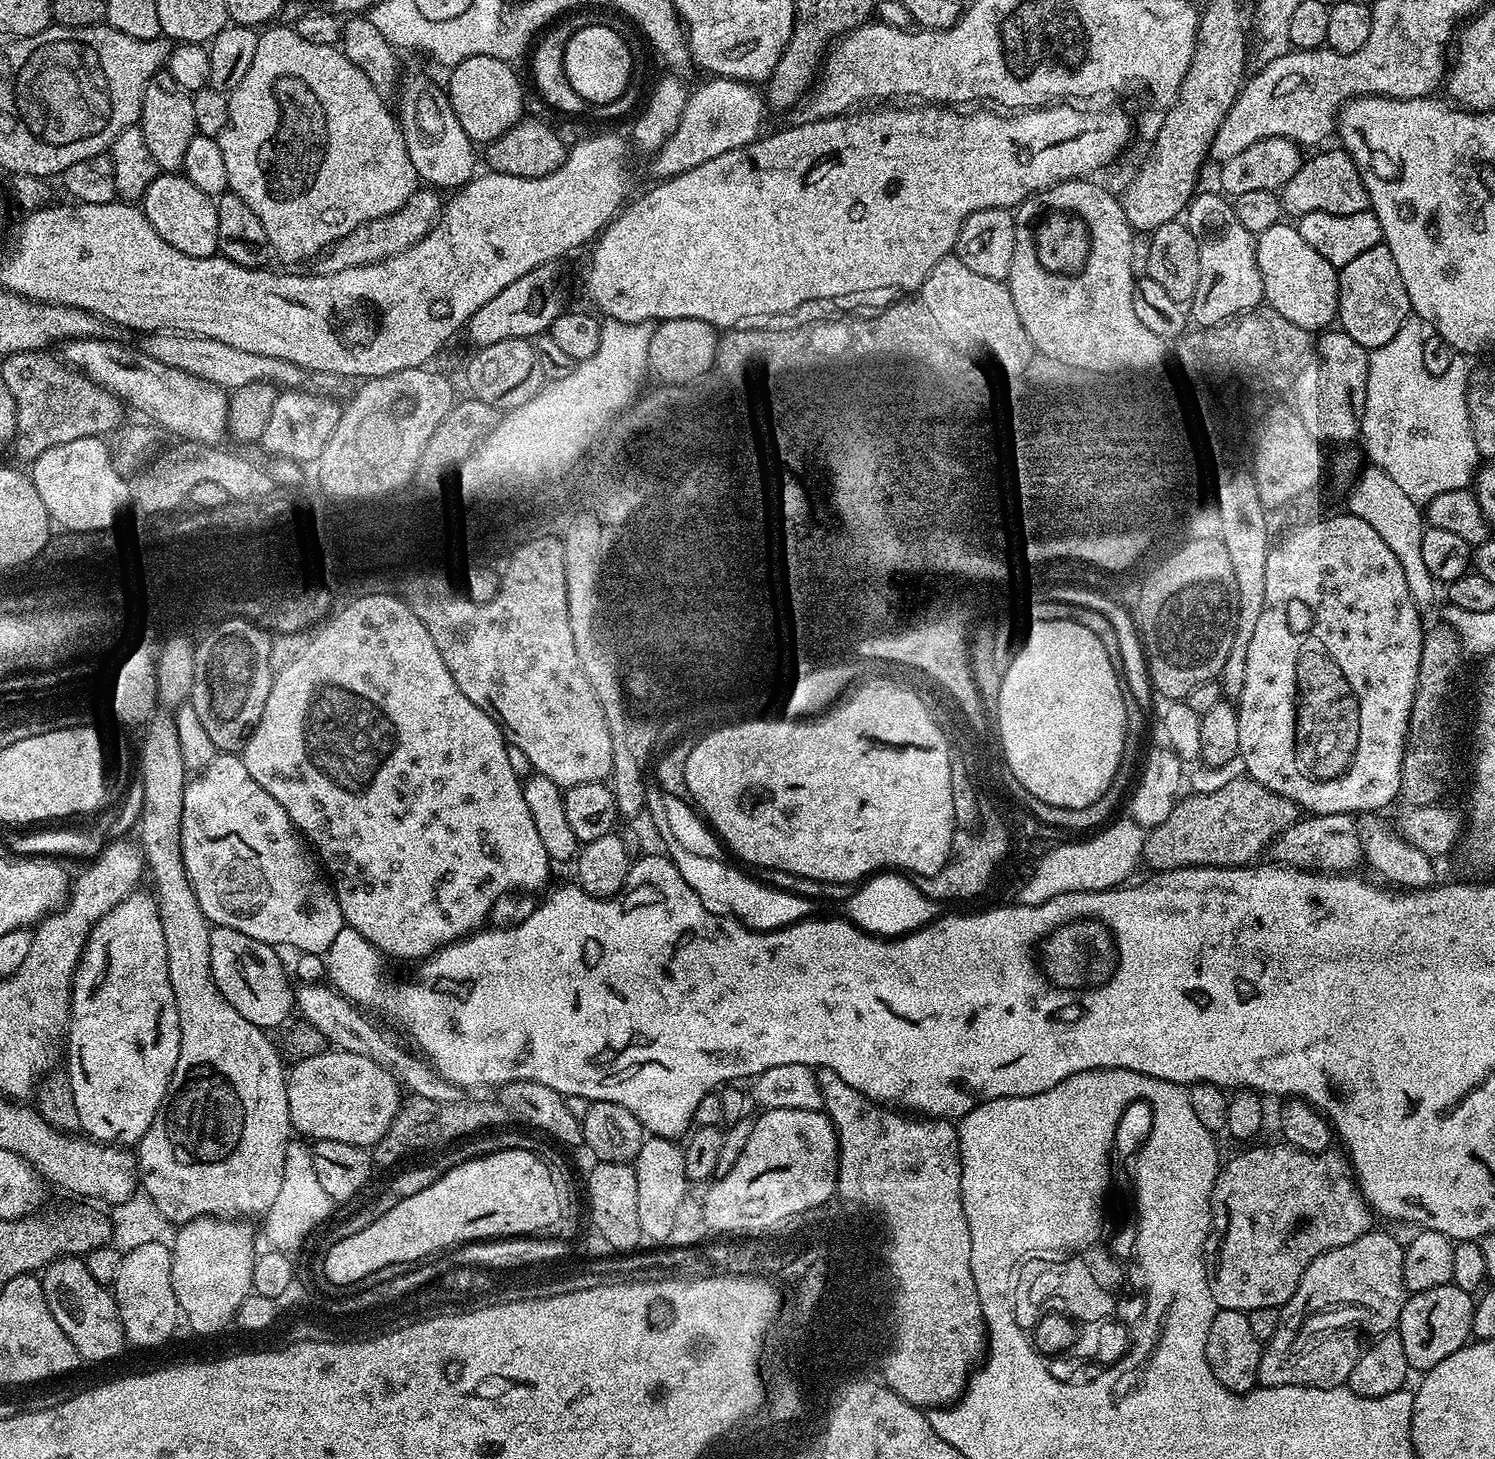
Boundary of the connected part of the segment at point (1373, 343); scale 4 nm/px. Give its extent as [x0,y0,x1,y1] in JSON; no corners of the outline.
[1338,242,1412,350]

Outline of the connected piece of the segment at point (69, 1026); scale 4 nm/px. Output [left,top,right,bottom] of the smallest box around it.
[66,890,180,1146]

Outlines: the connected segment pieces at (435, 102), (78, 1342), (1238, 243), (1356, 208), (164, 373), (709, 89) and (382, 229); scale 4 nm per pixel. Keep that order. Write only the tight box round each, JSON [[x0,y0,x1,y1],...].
[[398,76,477,190],[42,1254,126,1364],[1186,191,1264,329],[1279,146,1369,218],[62,338,229,445],[655,78,766,178],[315,190,442,276]]

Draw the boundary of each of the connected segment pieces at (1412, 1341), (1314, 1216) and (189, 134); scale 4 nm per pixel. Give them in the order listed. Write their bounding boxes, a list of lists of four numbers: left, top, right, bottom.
[[1398,1283,1473,1374],[1204,1146,1369,1313],[138,70,198,174]]

